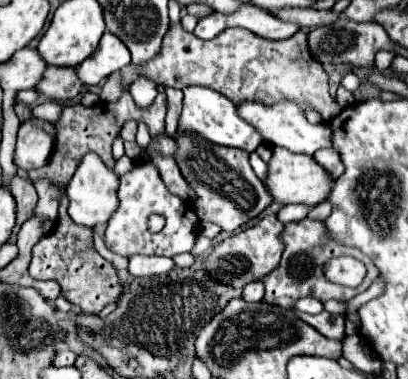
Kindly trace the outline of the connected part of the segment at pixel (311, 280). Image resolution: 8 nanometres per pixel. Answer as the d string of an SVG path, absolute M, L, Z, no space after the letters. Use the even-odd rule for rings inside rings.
M300 219L300 221L292 221L286 225L284 233L282 233L282 239L284 239L284 253L282 253L282 261L280 265L268 273L264 277L264 287L266 287L266 295L264 295L264 301L272 303L272 305L280 305L284 309L292 309L292 301L300 299L300 297L316 297L320 299L322 303L328 301L328 299L336 299L336 301L348 301L352 297L356 297L358 293L366 291L370 287L370 283L378 277L378 273L374 273L374 263L368 255L364 255L360 249L356 247L348 247L348 245L342 245L334 239L328 237L328 229L326 229L326 223L324 221L316 221L316 219ZM342 255L350 255L358 261L362 261L366 265L366 277L364 281L360 283L360 287L344 287L344 285L336 285L332 281L326 279L324 275L324 265L326 261L330 261L332 257L342 257Z

